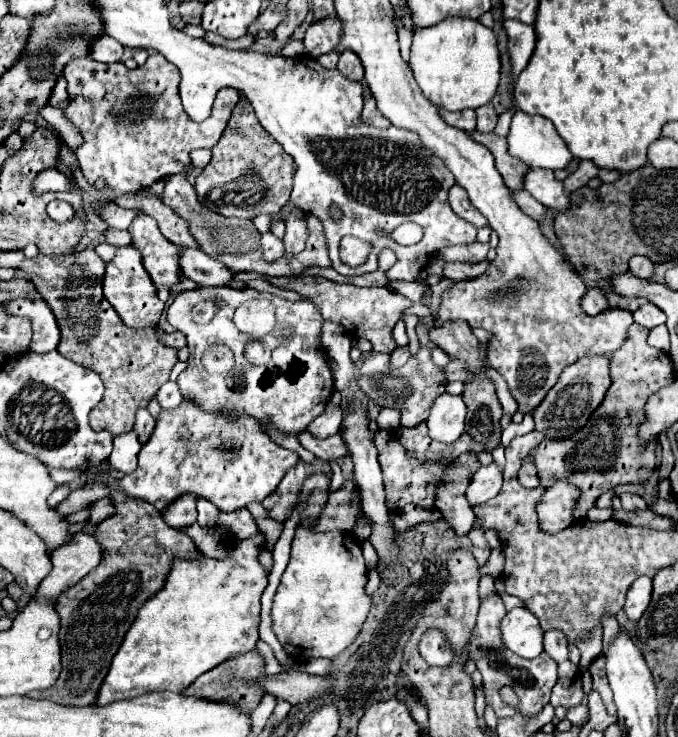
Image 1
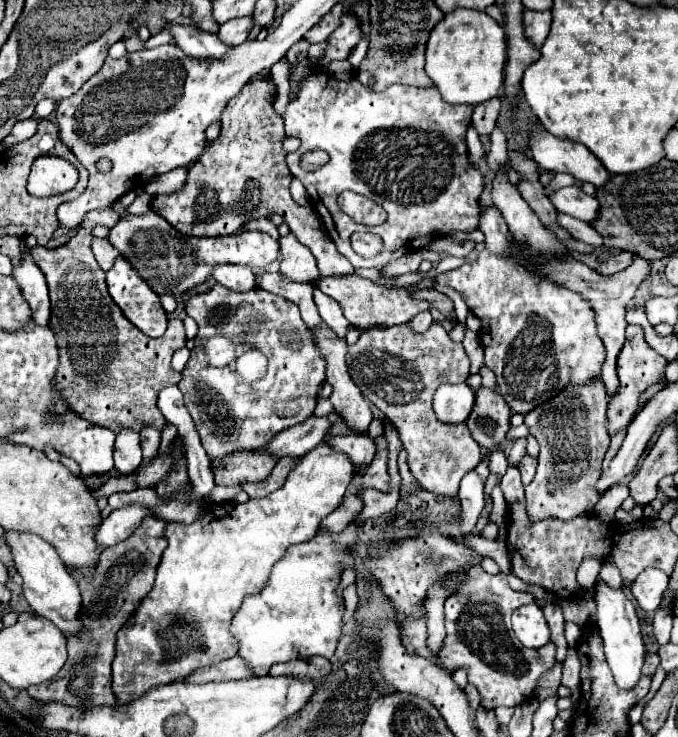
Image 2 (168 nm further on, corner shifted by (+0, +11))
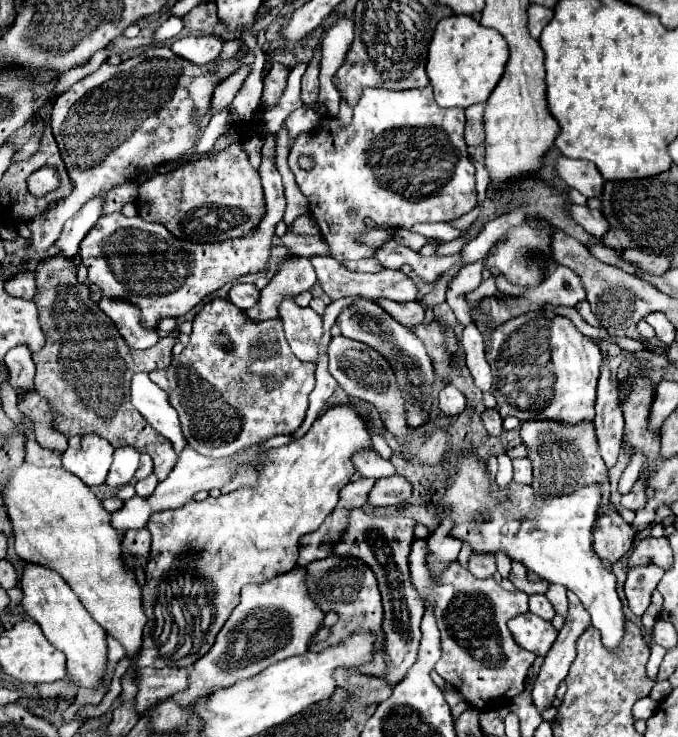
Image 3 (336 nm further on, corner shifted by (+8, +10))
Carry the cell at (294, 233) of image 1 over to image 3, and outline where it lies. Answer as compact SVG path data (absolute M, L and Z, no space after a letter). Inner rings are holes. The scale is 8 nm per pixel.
M285 256L279 264L279 270L273 274L269 284L261 290L257 304L247 312L253 320L269 320L277 316L279 304L283 300L295 298L297 294L309 290L317 282L311 262L303 256Z

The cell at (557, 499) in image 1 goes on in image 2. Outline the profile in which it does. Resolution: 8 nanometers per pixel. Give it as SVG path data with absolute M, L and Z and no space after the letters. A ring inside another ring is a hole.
M595 381L587 387L575 387L575 389L565 389L559 393L553 401L547 401L533 409L531 413L525 415L525 425L529 429L529 435L533 435L539 445L539 467L535 479L525 487L525 509L529 521L537 523L547 517L557 517L557 519L573 519L575 515L581 515L583 511L593 511L595 507L595 481L601 475L601 463L603 457L609 449L609 433L607 433L607 393L603 389L603 381Z

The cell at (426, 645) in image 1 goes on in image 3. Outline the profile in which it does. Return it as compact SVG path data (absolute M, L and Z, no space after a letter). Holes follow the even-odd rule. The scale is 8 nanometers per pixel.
M415 540L409 554L409 568L415 588L421 598L433 602L437 626L441 630L443 656L435 664L435 670L453 688L457 688L463 698L479 708L495 708L503 700L511 700L525 688L525 678L535 662L535 654L517 646L513 640L507 620L515 614L527 612L529 596L525 592L507 592L493 578L475 578L459 562L453 562L441 576L441 580L431 582L425 570L425 540Z

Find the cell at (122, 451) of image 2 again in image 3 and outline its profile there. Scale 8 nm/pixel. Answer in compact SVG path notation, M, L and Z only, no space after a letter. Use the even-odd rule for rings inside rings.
M133 446L115 448L113 464L111 464L111 470L107 474L107 484L113 488L127 484L133 478L137 466L139 466L139 452L135 452Z

